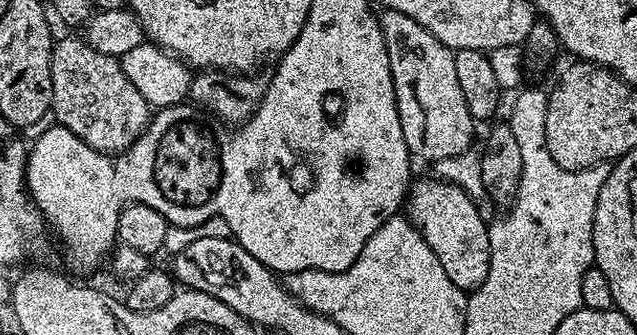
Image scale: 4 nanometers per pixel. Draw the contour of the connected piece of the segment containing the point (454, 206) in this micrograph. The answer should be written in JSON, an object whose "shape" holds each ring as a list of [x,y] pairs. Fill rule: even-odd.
{"shape":[[[429,175],[423,181],[415,180],[404,202],[405,216],[422,230],[424,239],[440,259],[448,279],[456,287],[467,291],[479,289],[488,275],[490,266],[490,240],[488,239],[488,221],[482,218],[478,210],[479,202],[469,197],[465,189],[451,181]]]}

